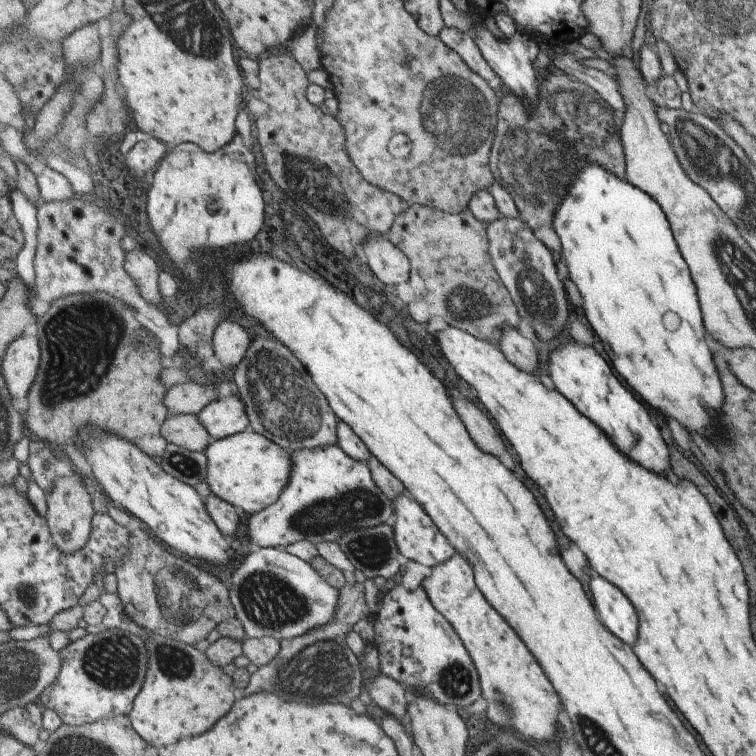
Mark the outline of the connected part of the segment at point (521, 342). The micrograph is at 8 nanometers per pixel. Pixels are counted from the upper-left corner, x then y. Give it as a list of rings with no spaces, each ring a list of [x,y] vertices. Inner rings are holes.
[[[505,326],[501,332],[500,349],[503,354],[523,372],[534,374],[537,370],[539,360],[537,360],[538,352],[533,344],[533,340],[525,338],[523,334],[519,334],[513,326]]]

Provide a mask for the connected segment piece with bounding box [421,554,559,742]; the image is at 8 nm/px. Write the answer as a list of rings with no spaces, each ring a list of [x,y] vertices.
[[[457,554],[451,560],[434,566],[431,575],[421,585],[425,586],[435,608],[451,622],[470,652],[483,684],[483,696],[489,700],[489,718],[503,728],[517,730],[527,740],[553,740],[559,716],[559,696],[519,634],[485,600],[475,584],[471,564]]]

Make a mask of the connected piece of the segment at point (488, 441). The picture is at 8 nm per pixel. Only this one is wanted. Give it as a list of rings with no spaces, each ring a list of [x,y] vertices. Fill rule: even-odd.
[[[455,398],[453,404],[457,408],[457,414],[461,416],[461,420],[465,422],[467,430],[471,432],[473,440],[479,444],[481,450],[491,452],[495,456],[505,452],[505,442],[503,442],[501,434],[497,432],[491,418],[489,416],[485,418],[485,412],[479,406],[475,406],[473,402],[469,402],[465,398]]]

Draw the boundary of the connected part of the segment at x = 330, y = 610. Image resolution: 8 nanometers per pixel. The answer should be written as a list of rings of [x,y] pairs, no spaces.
[[[274,547],[244,554],[232,573],[230,593],[236,616],[243,622],[247,638],[272,636],[280,641],[293,640],[335,620],[340,590],[325,582],[325,578],[306,560]]]

